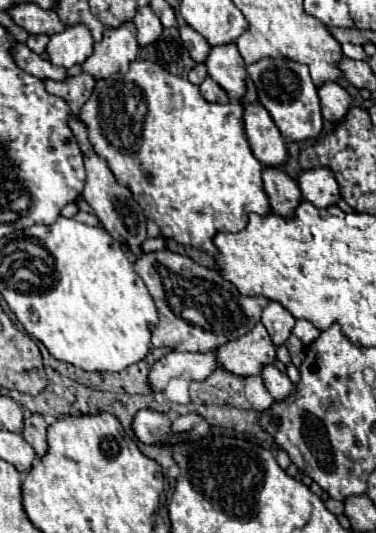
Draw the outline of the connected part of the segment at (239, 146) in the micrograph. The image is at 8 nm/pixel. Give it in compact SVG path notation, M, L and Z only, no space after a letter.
M134 61L126 75L112 75L108 79L96 81L96 87L94 87L90 99L80 109L80 119L84 121L84 125L88 129L88 141L92 143L92 149L96 151L96 155L102 157L108 163L108 167L110 167L112 175L116 177L116 181L130 189L132 199L140 205L146 219L152 219L160 227L160 235L168 237L168 239L174 239L174 241L178 241L182 245L190 245L194 249L206 251L206 253L216 257L218 249L212 243L216 233L220 233L220 231L230 231L230 233L242 231L246 227L246 223L248 223L250 213L256 213L256 215L268 215L270 213L270 203L268 203L268 197L266 197L264 187L262 187L262 165L256 161L256 157L254 157L254 153L252 153L252 149L248 145L248 139L246 139L246 133L244 133L244 123L242 123L242 113L244 113L244 107L242 107L240 101L230 101L228 105L208 103L200 95L198 87L192 85L190 81L168 73L166 69L162 69L160 65L156 65L152 61Z

